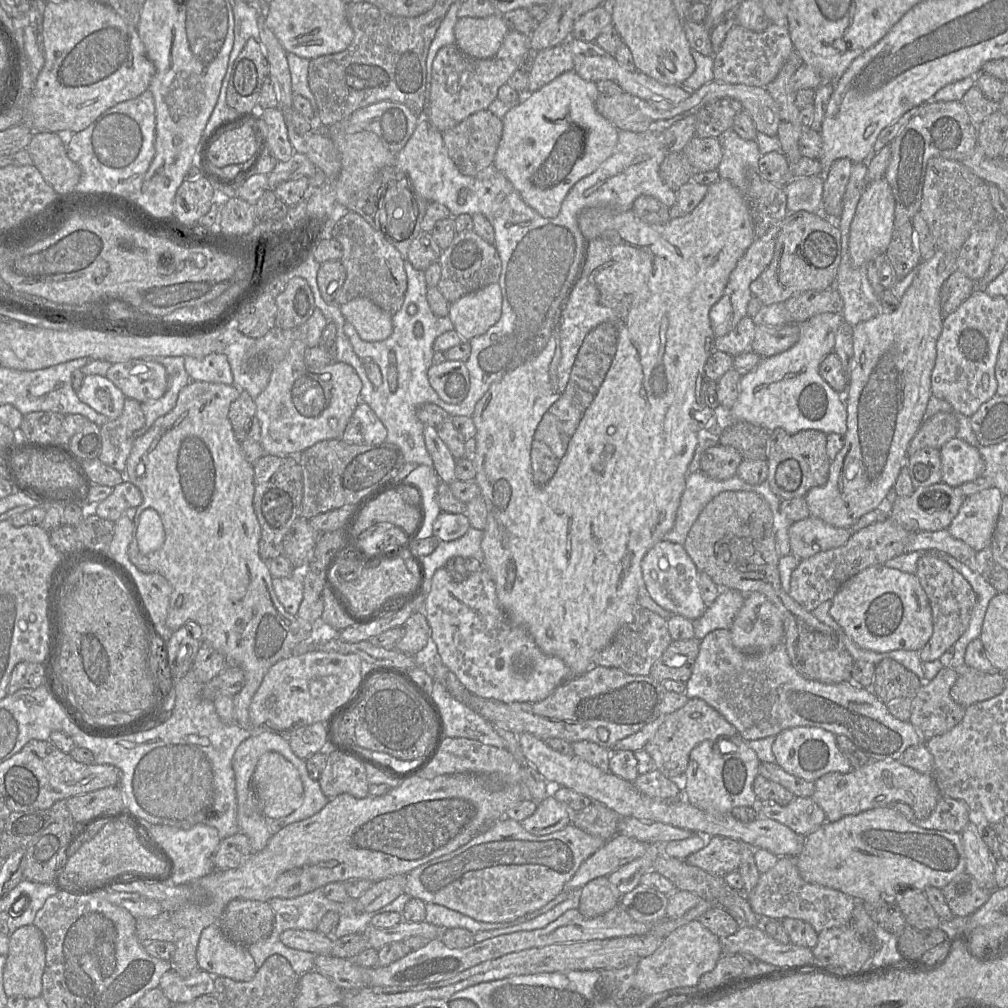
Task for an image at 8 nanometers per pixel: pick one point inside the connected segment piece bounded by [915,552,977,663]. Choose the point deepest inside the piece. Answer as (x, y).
(952, 600)

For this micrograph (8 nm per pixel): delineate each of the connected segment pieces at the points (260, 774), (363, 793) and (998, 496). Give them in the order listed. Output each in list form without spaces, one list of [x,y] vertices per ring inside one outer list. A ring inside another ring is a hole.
[[[266,752],[258,760],[252,779],[252,789],[260,812],[275,820],[290,815],[304,800],[304,787],[296,767],[277,752]]]
[[[328,750],[326,765],[318,782],[329,799],[345,793],[358,799],[369,796],[365,765],[337,751]]]
[[[995,486],[966,496],[948,526],[948,532],[974,550],[989,547],[1002,497],[1001,491]]]

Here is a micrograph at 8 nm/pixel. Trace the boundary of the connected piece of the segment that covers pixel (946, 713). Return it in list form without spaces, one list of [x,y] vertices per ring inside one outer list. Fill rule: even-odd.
[[[943,667],[932,680],[924,681],[913,697],[909,721],[925,740],[950,731],[963,719],[966,707],[956,703],[950,696],[950,689],[957,677],[956,670]]]

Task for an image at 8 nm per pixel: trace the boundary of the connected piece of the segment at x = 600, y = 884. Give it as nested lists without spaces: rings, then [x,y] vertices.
[[[606,876],[588,882],[578,892],[578,910],[589,918],[608,912],[620,902],[617,889],[610,884]]]

